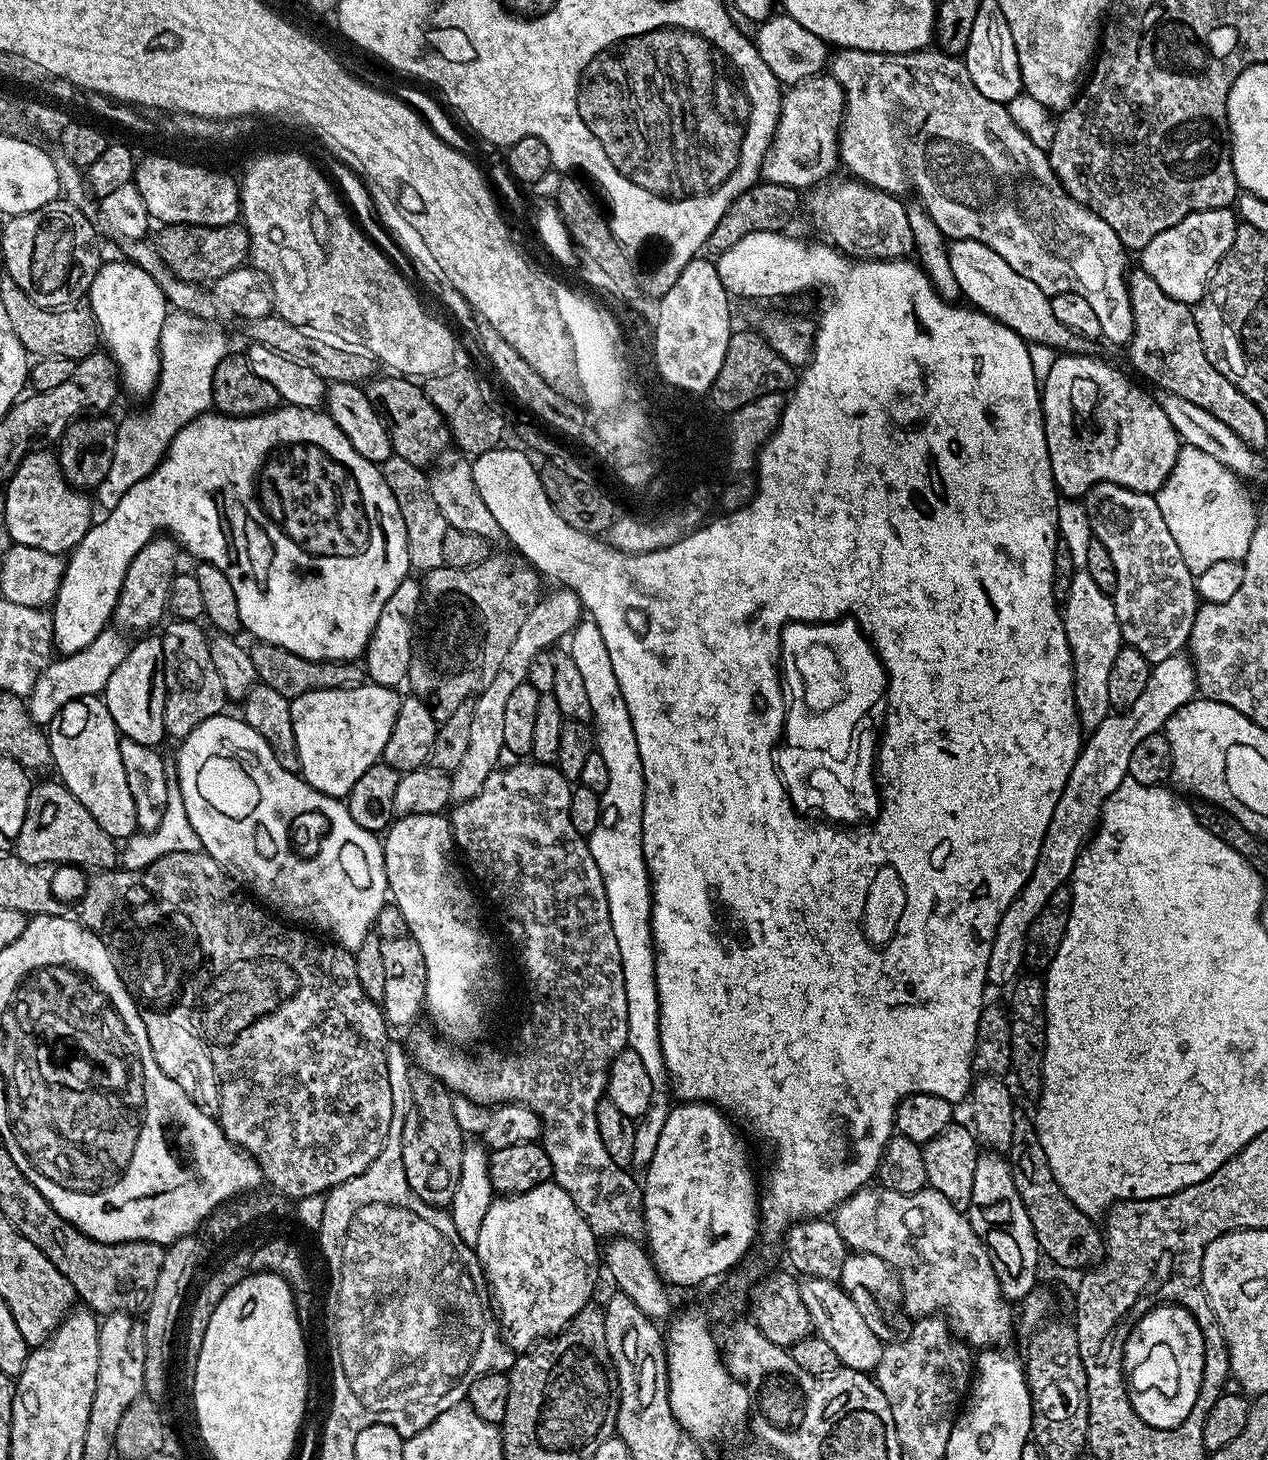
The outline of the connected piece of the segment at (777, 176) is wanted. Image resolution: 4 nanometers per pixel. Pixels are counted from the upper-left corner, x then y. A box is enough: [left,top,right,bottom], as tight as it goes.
[763,74,844,190]

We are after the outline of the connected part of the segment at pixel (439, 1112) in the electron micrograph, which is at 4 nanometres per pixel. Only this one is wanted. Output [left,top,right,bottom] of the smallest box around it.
[402,1070,466,1209]

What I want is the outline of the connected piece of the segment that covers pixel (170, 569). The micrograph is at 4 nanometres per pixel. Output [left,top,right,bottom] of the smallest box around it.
[114,534,178,632]

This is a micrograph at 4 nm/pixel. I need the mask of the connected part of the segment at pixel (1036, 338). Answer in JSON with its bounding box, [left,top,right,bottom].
[948,239,1089,354]

